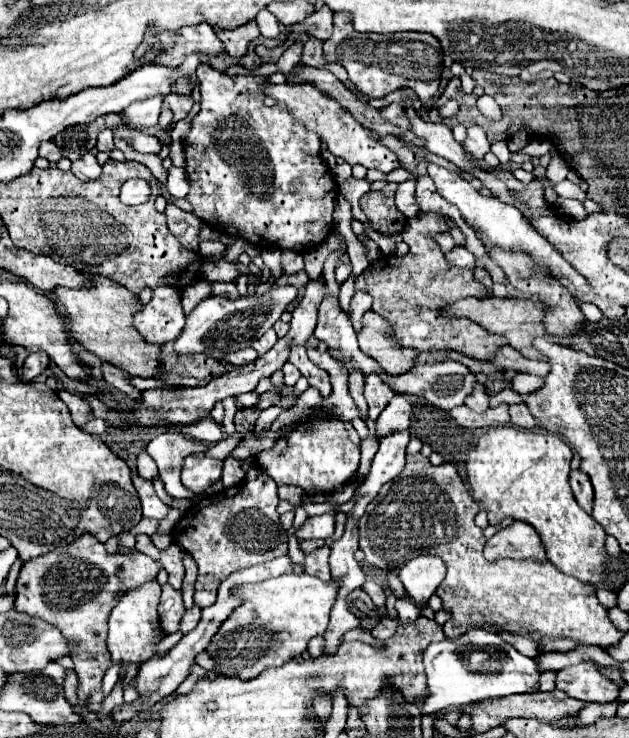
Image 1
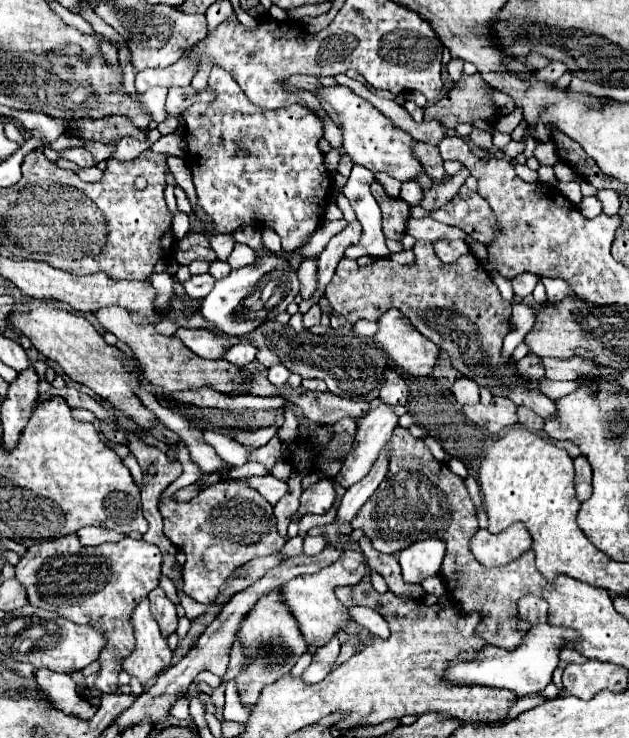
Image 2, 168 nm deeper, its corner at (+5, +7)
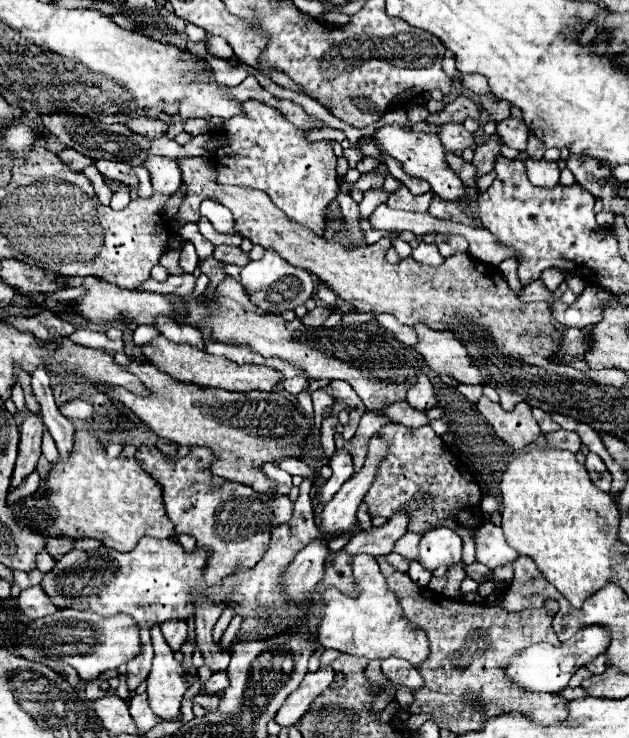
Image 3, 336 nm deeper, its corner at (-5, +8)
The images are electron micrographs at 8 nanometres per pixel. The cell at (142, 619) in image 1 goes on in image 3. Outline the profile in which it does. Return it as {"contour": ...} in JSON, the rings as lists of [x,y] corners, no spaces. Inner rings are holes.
{"contour":[[[160,624],[152,626],[152,644],[154,644],[154,662],[148,674],[148,700],[152,710],[164,718],[176,718],[180,714],[181,700],[188,690],[184,678],[184,668],[176,662],[172,648],[166,644]]]}

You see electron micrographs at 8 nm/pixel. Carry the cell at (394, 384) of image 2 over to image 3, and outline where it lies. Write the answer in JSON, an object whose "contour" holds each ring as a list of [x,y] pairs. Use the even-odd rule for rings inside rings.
{"contour":[[[420,374],[418,376],[418,382],[416,386],[412,386],[406,394],[406,402],[416,408],[416,410],[426,410],[426,408],[432,408],[436,406],[436,396],[434,396],[434,388],[428,380],[428,376]]]}

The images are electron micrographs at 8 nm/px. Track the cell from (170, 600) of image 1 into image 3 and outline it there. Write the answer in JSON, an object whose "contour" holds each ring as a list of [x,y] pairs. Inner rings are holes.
{"contour":[[[166,620],[162,622],[162,632],[172,650],[180,650],[180,646],[188,638],[188,624],[184,620]]]}

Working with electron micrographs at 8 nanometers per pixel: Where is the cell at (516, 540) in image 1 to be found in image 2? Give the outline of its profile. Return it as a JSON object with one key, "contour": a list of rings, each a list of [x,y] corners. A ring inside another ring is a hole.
{"contour":[[[514,523],[498,535],[478,529],[470,539],[470,551],[478,563],[486,567],[498,567],[518,559],[526,549],[530,549],[532,537],[522,523]]]}

